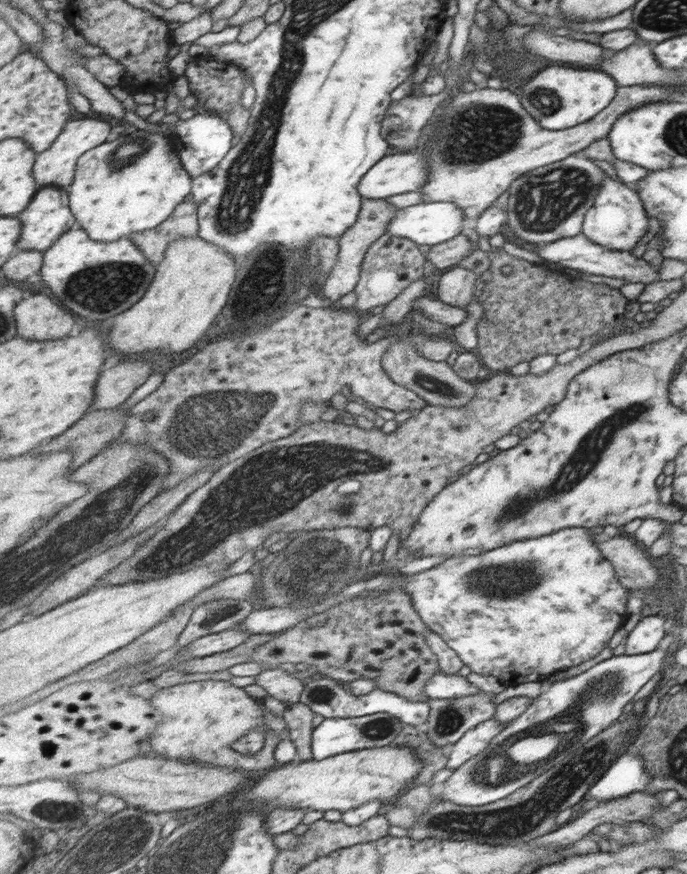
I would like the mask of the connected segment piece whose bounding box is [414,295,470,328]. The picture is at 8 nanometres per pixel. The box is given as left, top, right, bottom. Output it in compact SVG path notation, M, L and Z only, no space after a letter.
M426 295L415 301L414 309L420 310L429 321L446 324L448 327L456 327L463 324L469 318L469 312L438 300L431 300Z

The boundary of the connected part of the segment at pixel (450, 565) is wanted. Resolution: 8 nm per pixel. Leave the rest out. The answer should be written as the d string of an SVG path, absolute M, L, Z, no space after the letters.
M583 527L565 528L555 534L542 536L541 538L533 538L529 540L519 540L501 548L496 548L479 555L457 555L442 562L438 566L425 570L419 574L410 576L406 580L406 591L409 592L414 608L421 615L424 624L431 631L439 633L444 637L445 642L457 651L457 654L464 660L464 663L471 668L472 672L483 676L495 676L499 678L501 674L523 674L523 676L531 676L535 672L535 678L527 681L541 681L541 676L549 677L557 671L562 671L571 666L583 664L587 660L591 660L600 655L600 652L609 646L611 638L617 634L617 630L625 623L625 598L627 598L627 590L625 586L619 582L619 578L615 576L615 568L613 564L601 554L601 550L597 548L597 543L591 540L590 529Z

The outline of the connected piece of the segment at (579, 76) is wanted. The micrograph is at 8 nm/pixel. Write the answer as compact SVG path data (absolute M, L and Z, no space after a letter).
M551 64L555 68L543 68L523 90L521 102L525 110L543 127L549 130L565 130L583 124L604 111L616 98L619 84L609 74L599 68L579 70L557 68L561 64Z

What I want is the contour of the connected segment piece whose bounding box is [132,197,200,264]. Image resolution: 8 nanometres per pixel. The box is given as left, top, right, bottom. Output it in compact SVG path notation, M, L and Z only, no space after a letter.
M193 198L187 199L173 211L160 227L153 228L149 232L136 232L133 234L135 244L155 264L165 259L170 244L183 237L199 234L200 217L198 216L198 204Z

